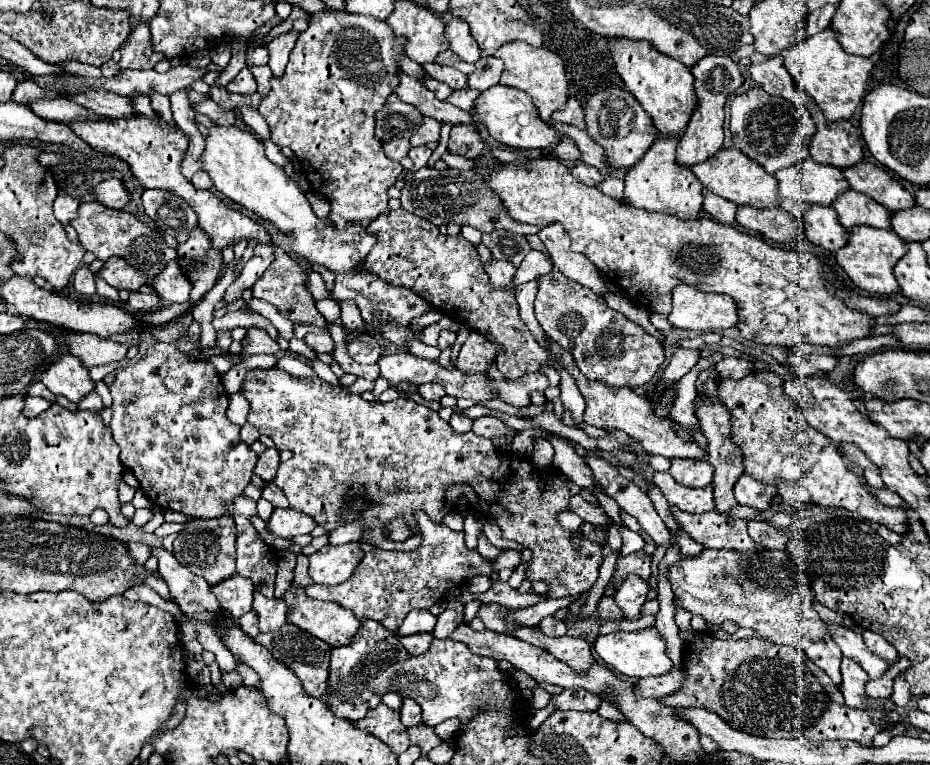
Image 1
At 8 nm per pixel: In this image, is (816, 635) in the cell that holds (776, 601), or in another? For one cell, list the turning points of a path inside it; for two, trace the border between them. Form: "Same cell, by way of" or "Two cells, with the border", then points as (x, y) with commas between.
Same cell, by way of (792, 625)

